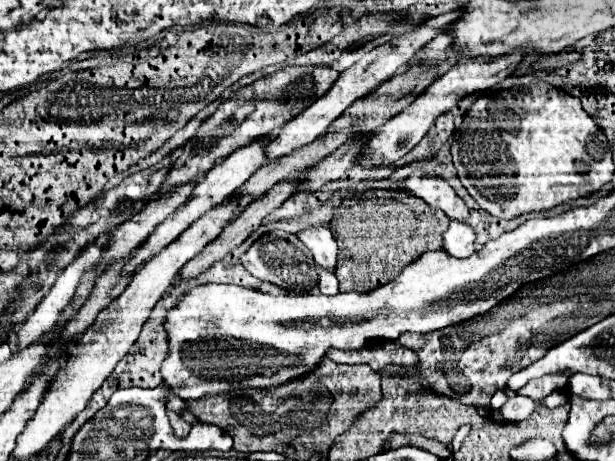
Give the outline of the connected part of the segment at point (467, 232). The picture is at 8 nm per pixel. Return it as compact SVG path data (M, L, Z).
M451 220L447 232L443 234L443 250L457 258L467 258L475 252L475 230L459 220Z

